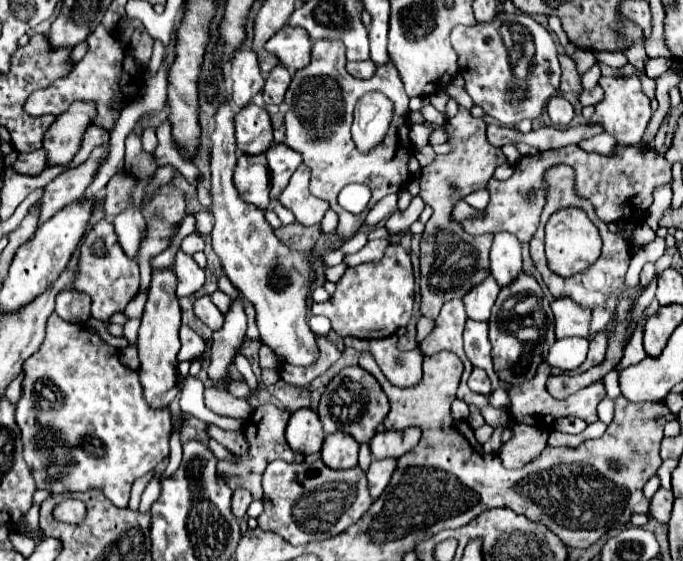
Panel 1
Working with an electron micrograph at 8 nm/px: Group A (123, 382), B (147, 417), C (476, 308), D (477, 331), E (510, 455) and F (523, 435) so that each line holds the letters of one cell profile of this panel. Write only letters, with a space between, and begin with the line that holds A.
A B
C
D
E F

